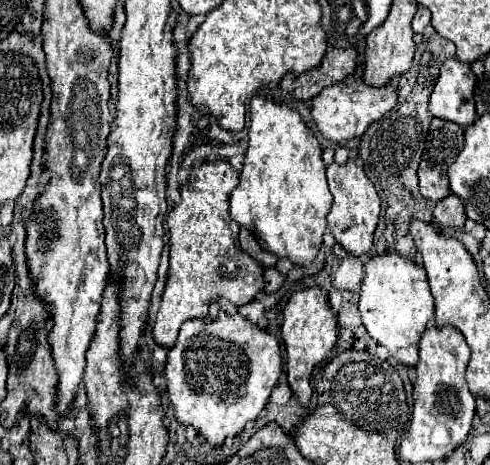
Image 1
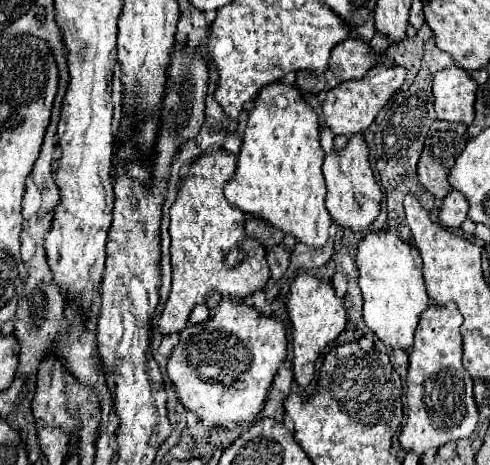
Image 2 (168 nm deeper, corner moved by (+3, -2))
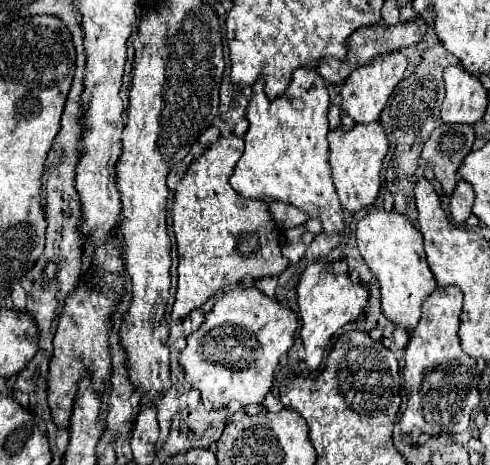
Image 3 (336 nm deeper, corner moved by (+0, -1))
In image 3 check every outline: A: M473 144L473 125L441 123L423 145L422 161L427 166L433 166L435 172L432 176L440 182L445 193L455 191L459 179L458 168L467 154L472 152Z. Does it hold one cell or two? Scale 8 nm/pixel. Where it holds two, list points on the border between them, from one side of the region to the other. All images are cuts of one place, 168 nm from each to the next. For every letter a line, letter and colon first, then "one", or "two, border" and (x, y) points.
A: one

